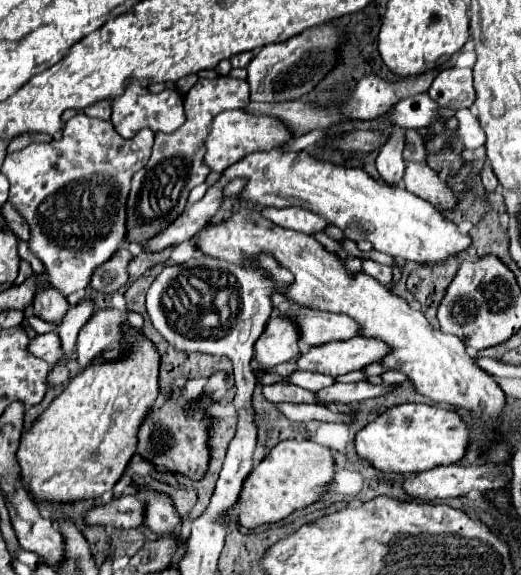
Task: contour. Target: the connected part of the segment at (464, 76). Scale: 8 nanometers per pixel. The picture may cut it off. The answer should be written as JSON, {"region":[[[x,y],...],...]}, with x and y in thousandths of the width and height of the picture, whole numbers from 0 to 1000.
{"region":[[[862,117],[862,120],[843,123],[843,130],[831,137],[820,165],[839,183],[869,190],[869,193],[904,186],[912,176],[904,120]]]}

